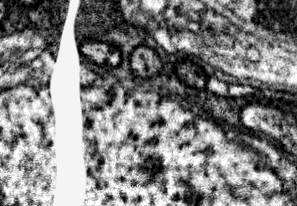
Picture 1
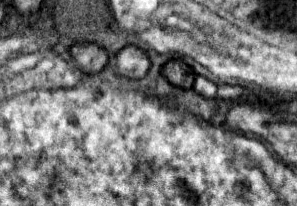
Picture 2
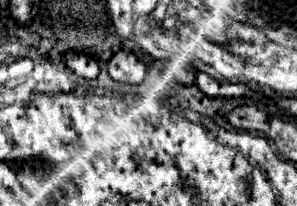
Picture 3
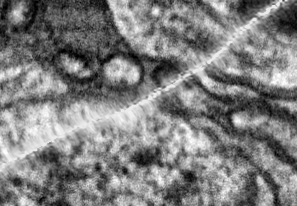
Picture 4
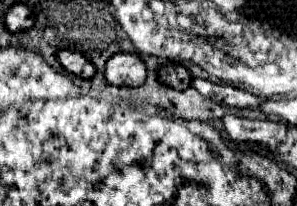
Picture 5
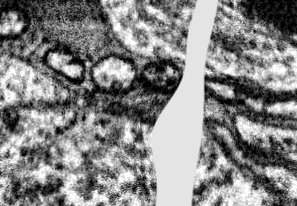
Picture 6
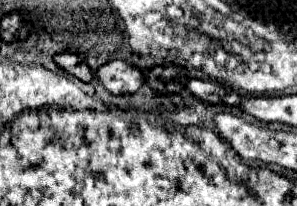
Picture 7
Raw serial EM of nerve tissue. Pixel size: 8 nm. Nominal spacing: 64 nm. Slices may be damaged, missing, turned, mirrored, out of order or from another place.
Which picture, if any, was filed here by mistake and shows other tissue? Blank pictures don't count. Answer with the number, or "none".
none

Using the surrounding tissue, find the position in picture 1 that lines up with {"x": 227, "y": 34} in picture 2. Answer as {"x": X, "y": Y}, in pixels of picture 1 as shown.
{"x": 233, "y": 35}

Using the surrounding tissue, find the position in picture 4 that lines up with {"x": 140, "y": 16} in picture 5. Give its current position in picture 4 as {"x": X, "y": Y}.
{"x": 135, "y": 19}

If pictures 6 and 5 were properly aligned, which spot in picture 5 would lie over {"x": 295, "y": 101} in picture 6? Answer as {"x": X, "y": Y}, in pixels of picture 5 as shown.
{"x": 281, "y": 101}

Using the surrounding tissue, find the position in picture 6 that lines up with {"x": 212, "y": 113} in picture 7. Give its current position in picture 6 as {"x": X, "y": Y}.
{"x": 229, "y": 113}

